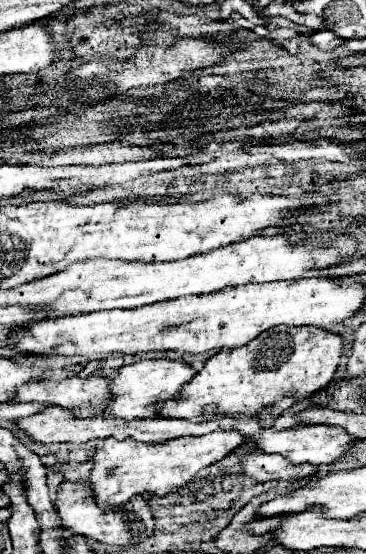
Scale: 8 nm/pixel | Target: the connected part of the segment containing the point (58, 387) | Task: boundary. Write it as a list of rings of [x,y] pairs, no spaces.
[[[91,374],[89,378],[65,378],[61,382],[43,380],[33,384],[23,384],[17,390],[17,402],[43,402],[61,408],[85,410],[91,406],[107,404],[107,384],[111,378],[103,374]]]

